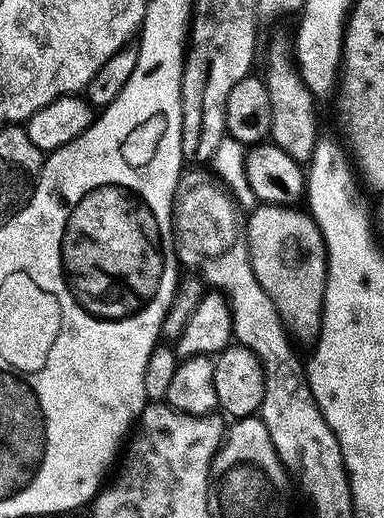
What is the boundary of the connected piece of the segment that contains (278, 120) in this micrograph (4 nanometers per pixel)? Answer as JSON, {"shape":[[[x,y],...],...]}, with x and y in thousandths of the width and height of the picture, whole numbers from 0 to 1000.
{"shape":[[[724,66],[703,81],[703,98],[693,104],[693,174],[690,180],[708,193],[708,232],[698,237],[698,251],[708,264],[711,280],[724,282],[750,301],[773,309],[815,307],[833,272],[828,261],[828,205],[815,178],[799,170],[779,124],[771,118],[768,83]]]}

